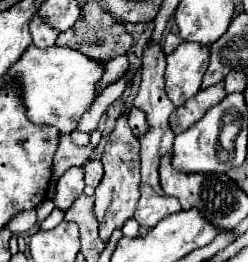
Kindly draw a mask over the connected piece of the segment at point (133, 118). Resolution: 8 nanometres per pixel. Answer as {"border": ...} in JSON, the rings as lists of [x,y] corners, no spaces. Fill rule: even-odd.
{"border":[[[131,108],[131,112],[129,112],[129,126],[131,126],[131,130],[133,130],[133,134],[137,136],[137,138],[141,138],[141,136],[145,136],[145,132],[149,130],[147,128],[147,118],[143,116],[143,112],[139,110],[139,108]]]}

